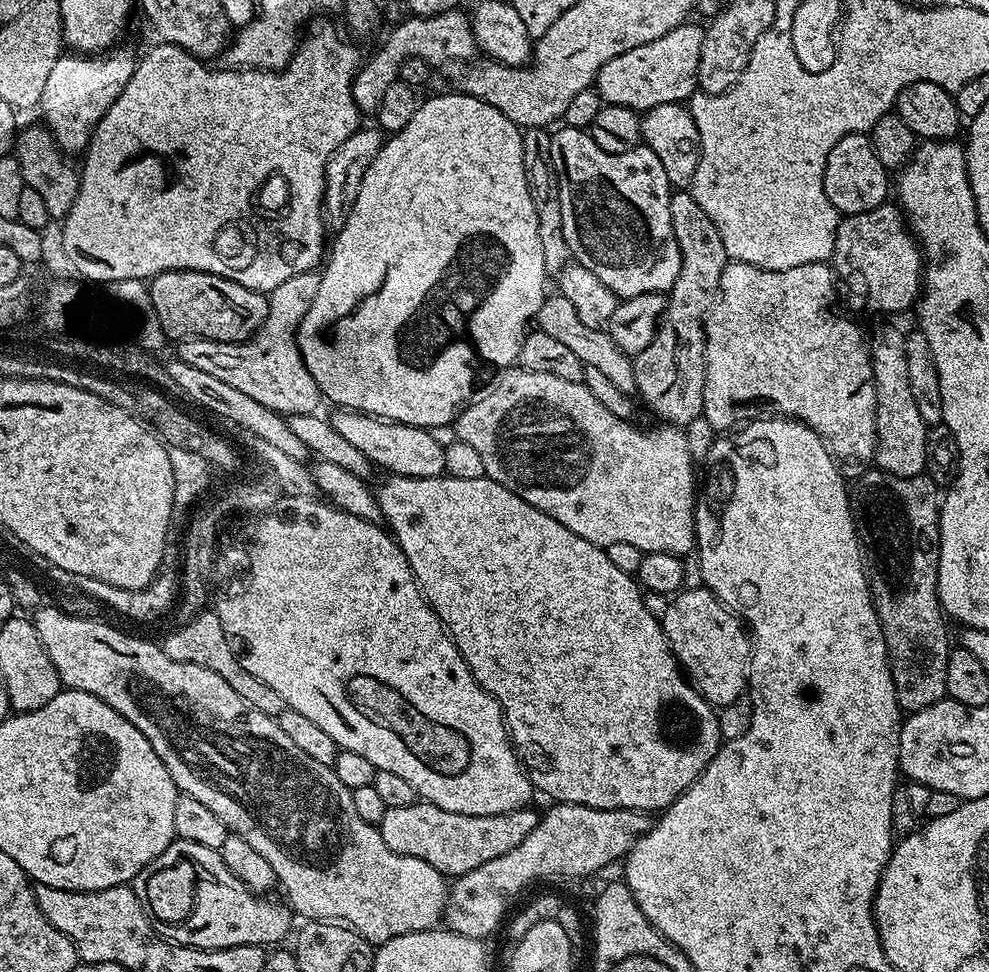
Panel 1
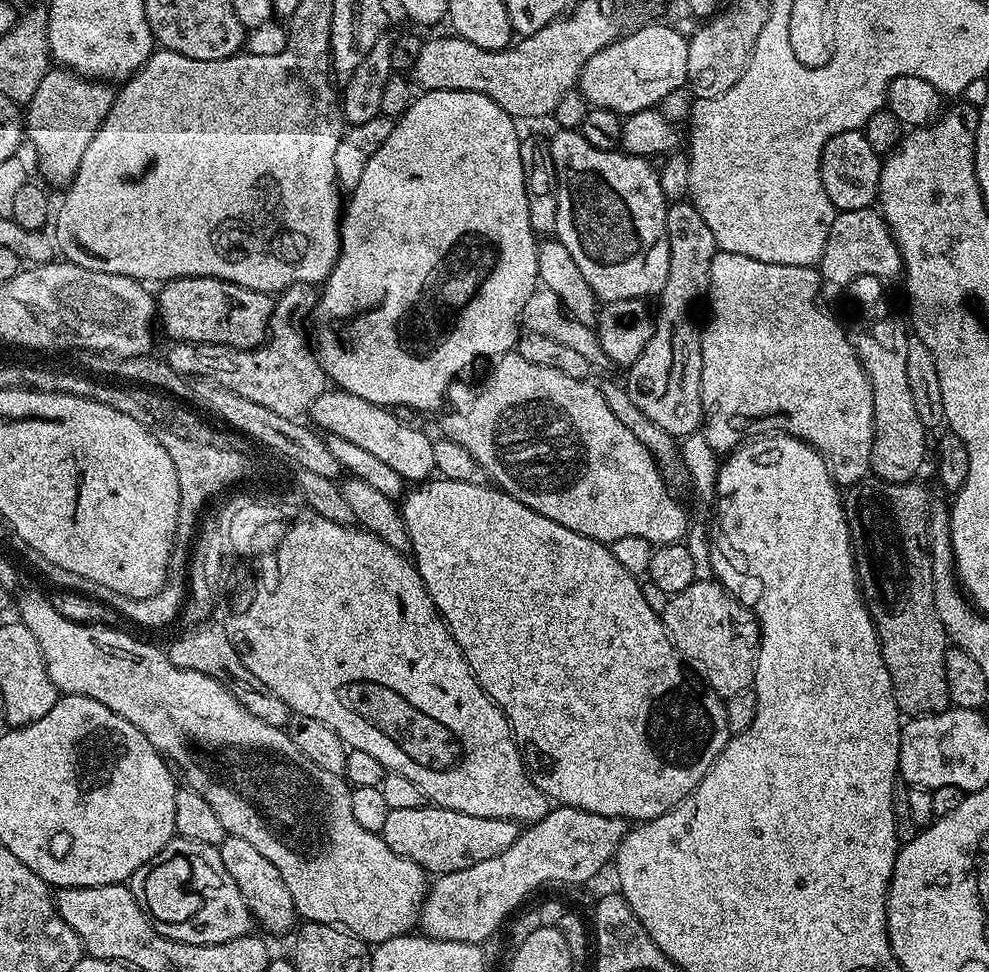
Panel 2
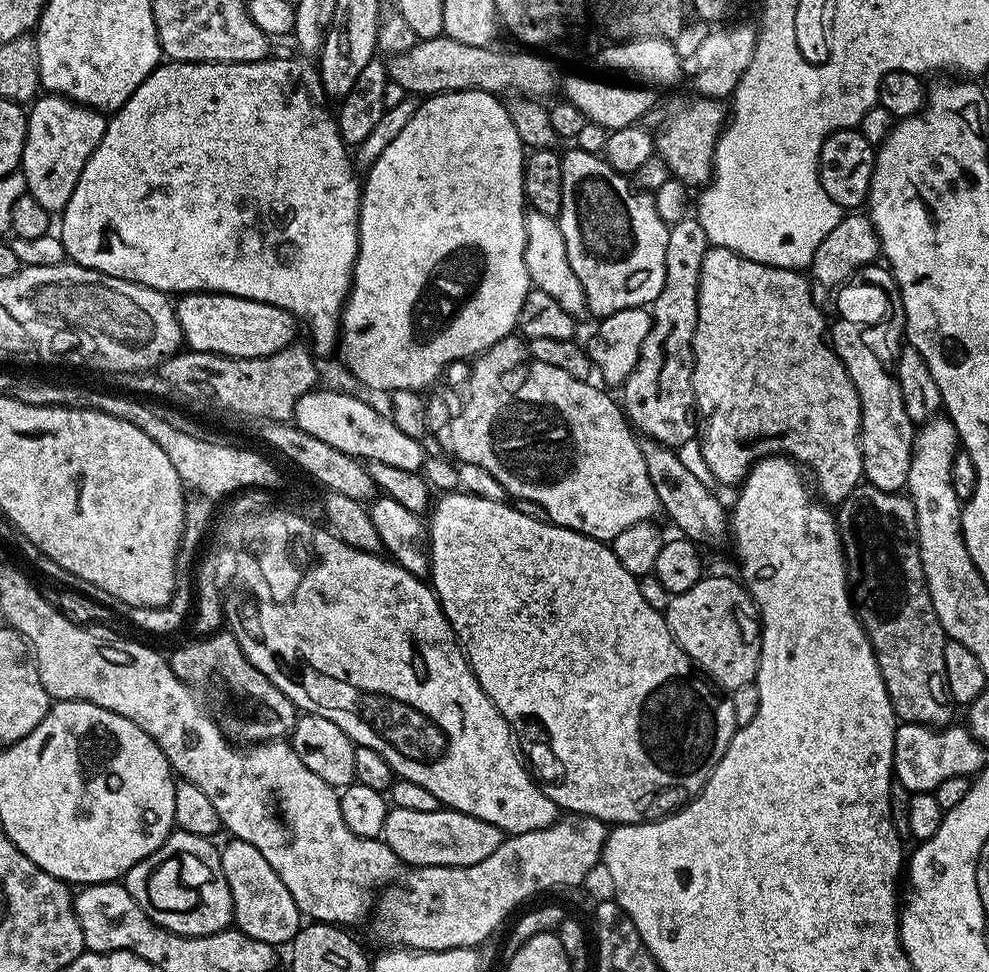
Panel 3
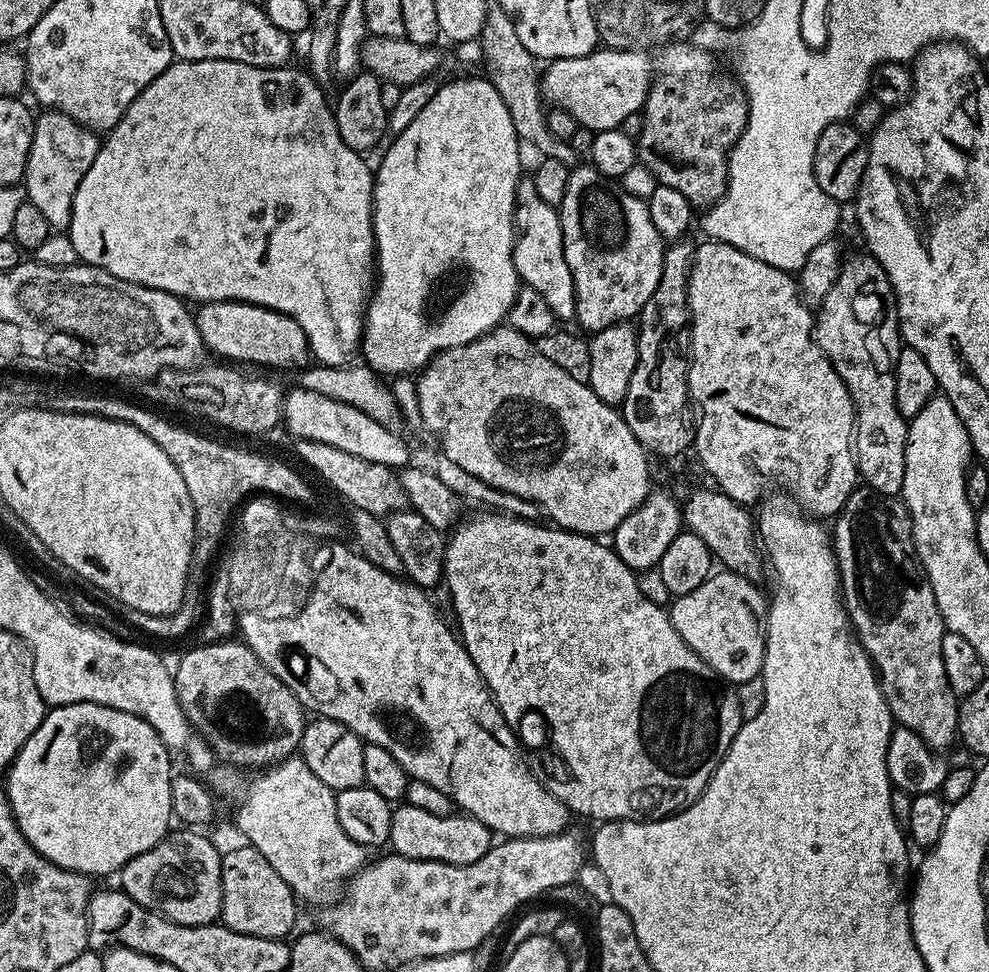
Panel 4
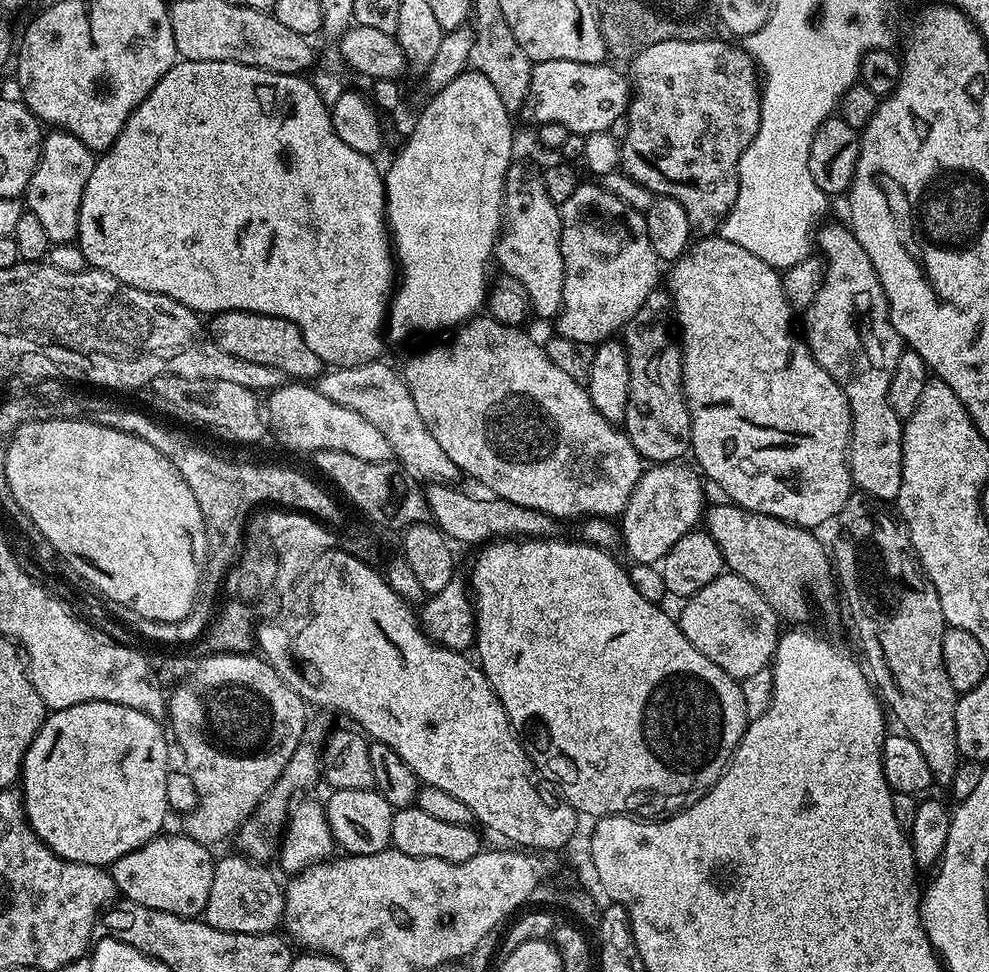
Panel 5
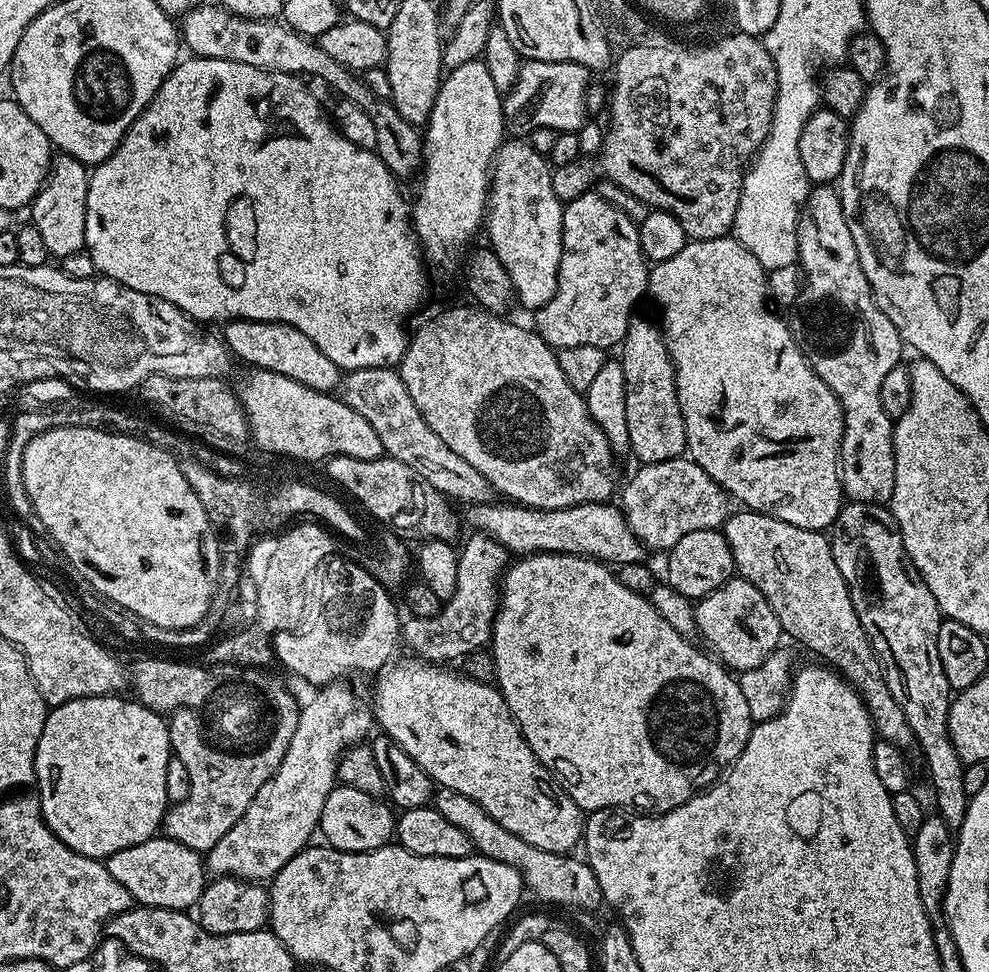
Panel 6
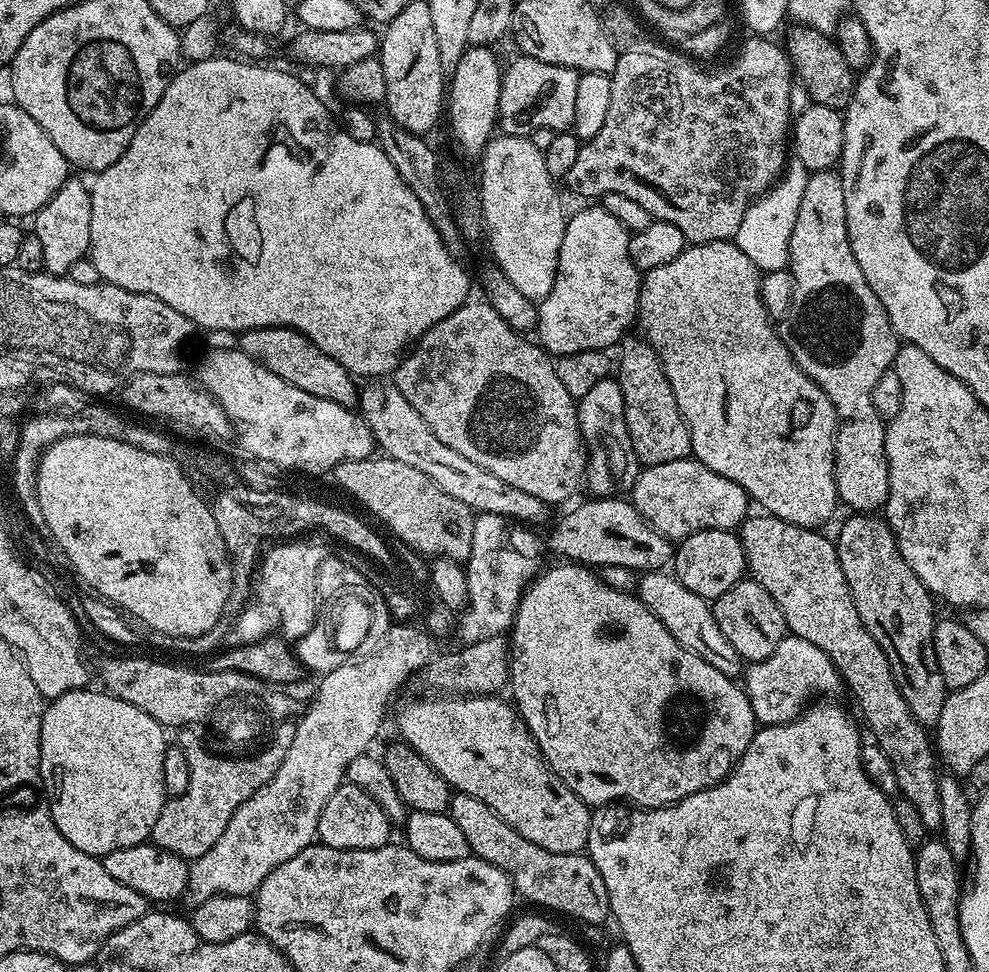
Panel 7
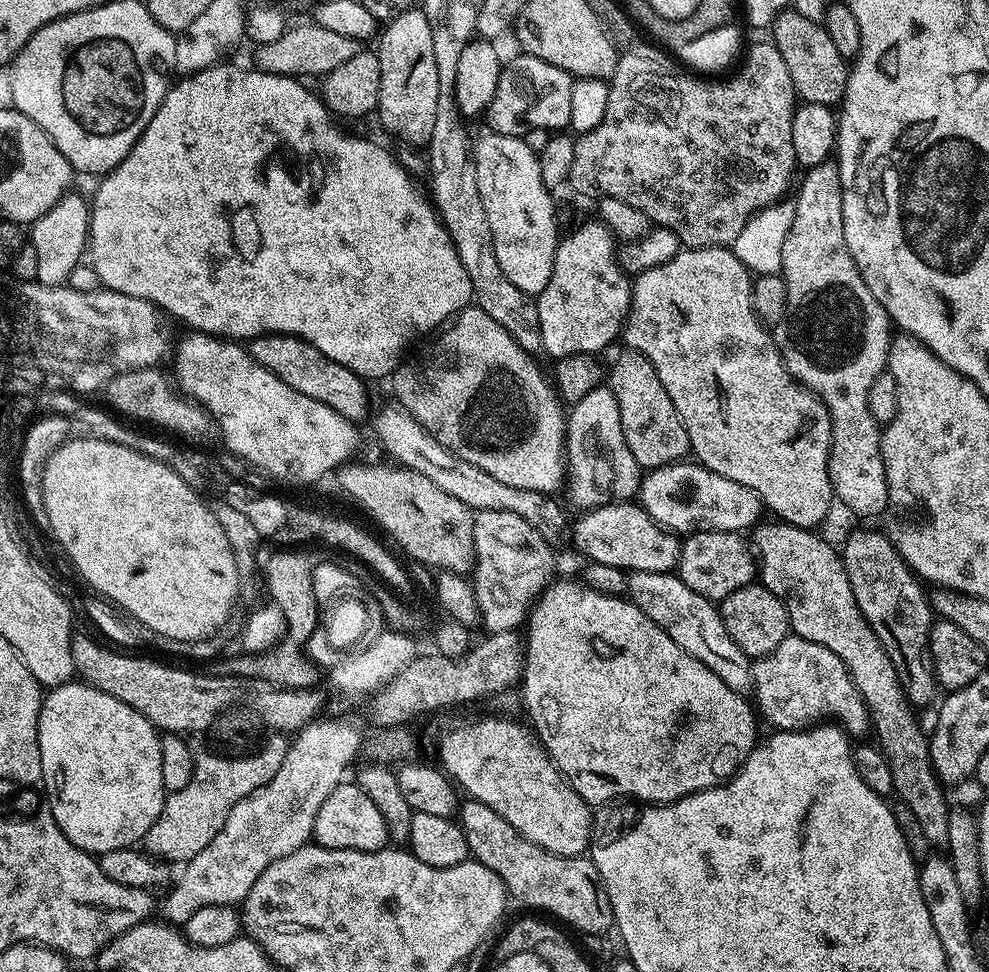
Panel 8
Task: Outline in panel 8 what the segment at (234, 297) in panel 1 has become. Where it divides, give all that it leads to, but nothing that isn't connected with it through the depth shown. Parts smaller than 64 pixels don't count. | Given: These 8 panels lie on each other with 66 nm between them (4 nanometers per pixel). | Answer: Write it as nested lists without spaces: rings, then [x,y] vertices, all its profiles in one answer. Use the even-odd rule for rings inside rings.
[[[273,332],[270,336],[256,336],[247,341],[246,347],[258,366],[266,366],[266,370],[286,382],[290,390],[306,394],[306,398],[322,402],[322,406],[330,406],[330,410],[353,422],[360,422],[367,414],[369,385],[358,374],[346,370],[346,366],[326,358],[322,350],[318,350],[301,336]]]

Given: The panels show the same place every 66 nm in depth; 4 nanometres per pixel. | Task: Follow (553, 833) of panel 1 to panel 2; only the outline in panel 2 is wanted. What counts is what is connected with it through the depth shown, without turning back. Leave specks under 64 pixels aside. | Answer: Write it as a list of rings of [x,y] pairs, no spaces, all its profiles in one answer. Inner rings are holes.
[[[553,807],[542,819],[525,827],[510,850],[502,850],[502,854],[478,862],[478,866],[437,875],[420,906],[419,931],[435,940],[483,945],[484,940],[499,930],[500,923],[504,919],[507,921],[525,903],[523,900],[535,888],[551,880],[560,884],[580,884],[598,875],[607,864],[609,867],[618,846],[624,841],[625,831],[625,821],[616,816]]]

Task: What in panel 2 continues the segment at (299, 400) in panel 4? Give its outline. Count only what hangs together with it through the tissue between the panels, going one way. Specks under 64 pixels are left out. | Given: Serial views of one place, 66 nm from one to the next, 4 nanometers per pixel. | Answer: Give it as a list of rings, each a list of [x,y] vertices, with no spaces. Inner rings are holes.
[[[325,390],[321,396],[314,398],[310,409],[311,416],[311,423],[321,433],[336,434],[338,438],[354,442],[354,446],[359,446],[361,450],[376,455],[381,462],[386,462],[390,470],[398,470],[398,474],[405,481],[424,482],[436,472],[433,437],[428,437],[420,428],[403,424],[396,417],[399,415],[395,411],[374,402],[366,402],[366,398],[358,398],[358,394]]]

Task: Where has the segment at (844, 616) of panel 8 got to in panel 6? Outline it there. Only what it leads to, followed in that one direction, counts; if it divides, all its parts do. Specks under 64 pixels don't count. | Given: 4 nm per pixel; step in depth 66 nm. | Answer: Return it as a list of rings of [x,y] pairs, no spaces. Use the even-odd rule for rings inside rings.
[[[733,511],[722,527],[730,546],[730,554],[734,554],[739,579],[749,580],[764,595],[766,602],[770,602],[785,637],[793,636],[798,643],[805,644],[814,655],[821,656],[824,659],[821,661],[831,665],[860,693],[879,739],[905,750],[911,749],[916,739],[910,730],[910,722],[906,722],[902,706],[894,702],[894,694],[890,694],[890,686],[886,686],[884,669],[880,667],[876,651],[850,602],[850,590],[842,578],[842,570],[838,570],[838,562],[834,562],[831,539],[824,532],[802,530],[802,526],[790,526],[790,522],[782,522],[761,512],[739,511]]]

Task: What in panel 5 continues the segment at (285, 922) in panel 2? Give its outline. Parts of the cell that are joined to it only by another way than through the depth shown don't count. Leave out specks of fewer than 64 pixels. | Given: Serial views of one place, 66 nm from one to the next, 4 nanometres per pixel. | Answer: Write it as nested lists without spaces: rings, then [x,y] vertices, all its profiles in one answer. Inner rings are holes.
[[[247,855],[224,856],[216,860],[214,882],[210,882],[210,898],[202,913],[204,923],[214,930],[234,934],[276,932],[284,918],[284,888],[276,876],[263,863]]]

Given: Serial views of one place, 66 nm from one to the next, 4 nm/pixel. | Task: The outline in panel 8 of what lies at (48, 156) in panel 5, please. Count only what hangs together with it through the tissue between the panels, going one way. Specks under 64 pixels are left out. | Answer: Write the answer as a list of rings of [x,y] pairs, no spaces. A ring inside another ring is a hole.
[[[75,190],[69,191],[42,218],[33,221],[30,228],[30,242],[38,253],[38,274],[36,280],[44,285],[61,287],[65,285],[70,271],[83,261],[88,246],[88,228],[91,220],[90,204]]]

